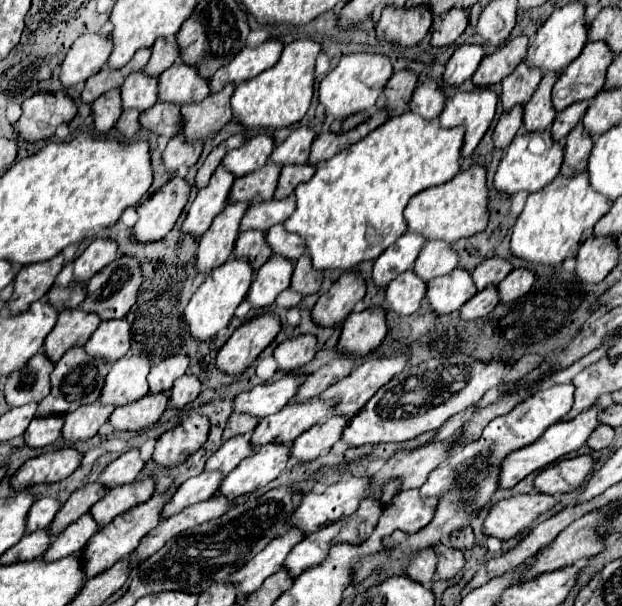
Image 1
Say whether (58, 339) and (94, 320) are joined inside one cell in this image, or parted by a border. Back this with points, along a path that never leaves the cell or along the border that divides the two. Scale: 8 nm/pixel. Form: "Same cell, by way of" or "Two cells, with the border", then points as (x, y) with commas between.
Same cell, by way of (70, 331)

